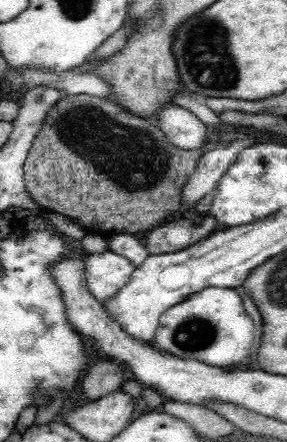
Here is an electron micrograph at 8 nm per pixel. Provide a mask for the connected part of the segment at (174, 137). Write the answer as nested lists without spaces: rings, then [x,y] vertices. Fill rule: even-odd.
[[[178,105],[162,107],[156,115],[156,121],[158,123],[154,125],[166,133],[172,147],[178,147],[182,151],[196,151],[206,143],[208,125],[204,125],[196,115]]]

